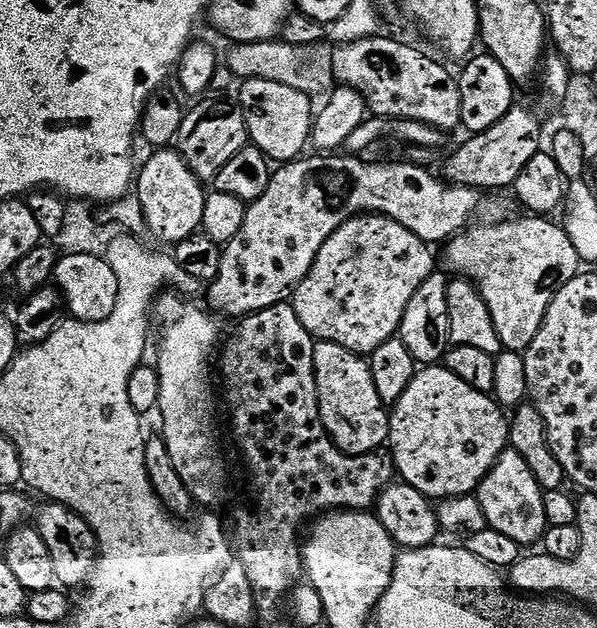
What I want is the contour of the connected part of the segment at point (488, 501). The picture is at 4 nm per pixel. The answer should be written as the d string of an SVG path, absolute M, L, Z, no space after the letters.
M510 449L493 465L493 469L479 486L477 498L481 509L485 509L487 526L505 537L513 537L520 545L538 544L547 534L547 517L545 515L545 492L543 486L533 477L533 469L525 465L525 457Z

